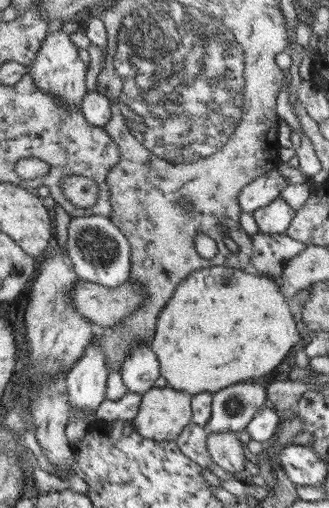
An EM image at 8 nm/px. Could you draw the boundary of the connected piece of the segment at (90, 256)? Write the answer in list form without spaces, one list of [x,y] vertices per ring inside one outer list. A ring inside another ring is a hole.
[[[99,215],[70,218],[66,233],[66,257],[80,281],[114,288],[128,279],[130,248],[110,218]]]

